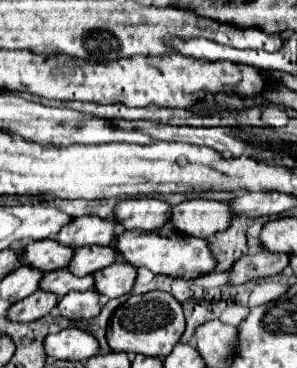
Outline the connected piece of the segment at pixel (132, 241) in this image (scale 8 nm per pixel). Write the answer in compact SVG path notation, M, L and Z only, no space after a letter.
M169 225L159 231L123 231L117 237L115 251L125 259L125 263L133 263L133 267L147 267L153 273L163 273L171 277L195 279L203 273L213 271L215 267L215 261L211 257L211 251L205 239L173 233Z

